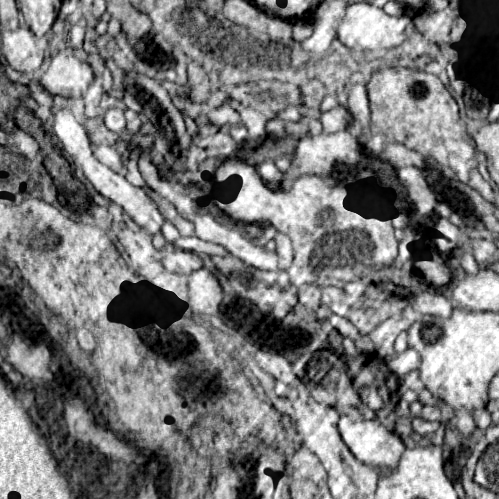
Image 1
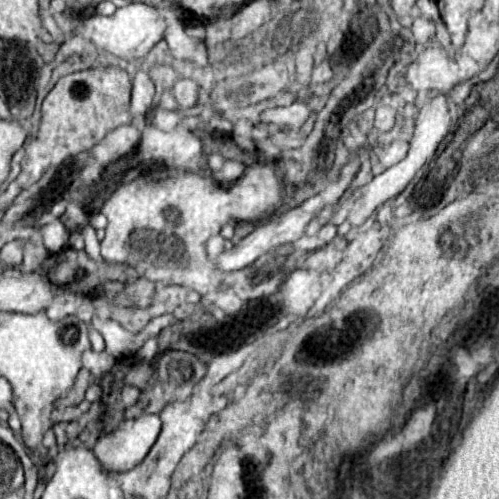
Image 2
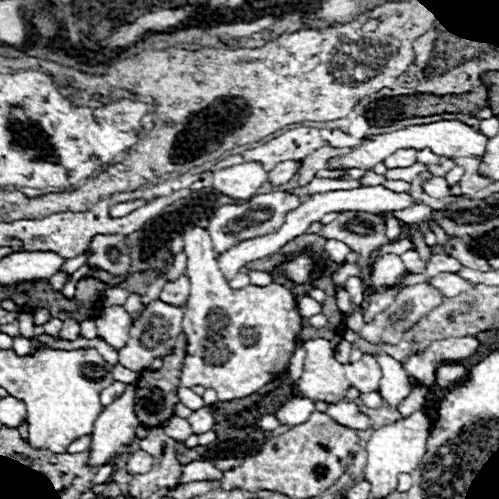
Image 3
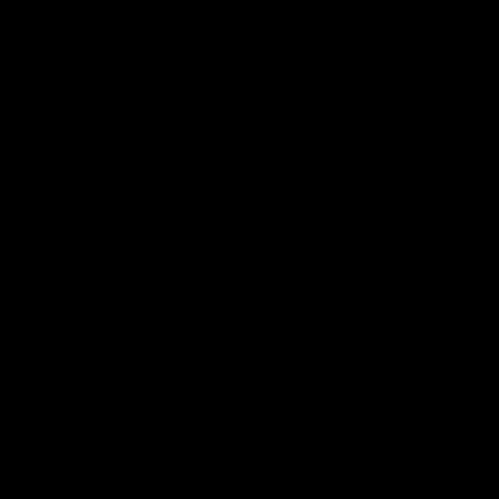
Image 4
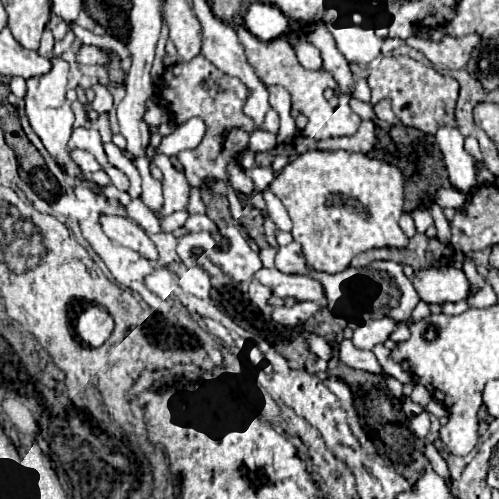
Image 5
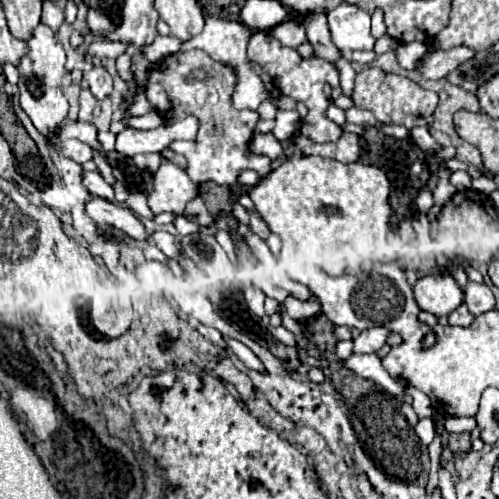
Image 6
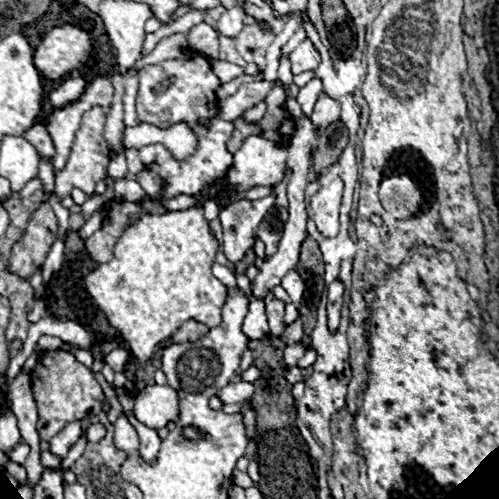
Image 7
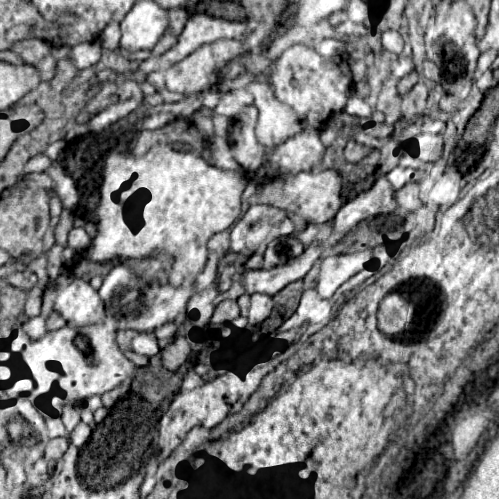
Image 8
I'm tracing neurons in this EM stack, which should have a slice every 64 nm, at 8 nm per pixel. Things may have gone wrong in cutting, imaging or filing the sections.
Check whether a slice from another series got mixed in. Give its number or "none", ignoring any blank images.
none

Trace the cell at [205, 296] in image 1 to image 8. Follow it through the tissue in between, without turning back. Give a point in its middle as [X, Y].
[337, 269]

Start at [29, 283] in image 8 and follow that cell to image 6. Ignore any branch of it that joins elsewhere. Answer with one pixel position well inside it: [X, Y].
[498, 271]

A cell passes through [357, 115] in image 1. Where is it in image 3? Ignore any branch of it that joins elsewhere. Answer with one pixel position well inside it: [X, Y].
[346, 413]

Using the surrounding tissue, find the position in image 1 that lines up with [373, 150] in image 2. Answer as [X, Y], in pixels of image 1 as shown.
[125, 150]

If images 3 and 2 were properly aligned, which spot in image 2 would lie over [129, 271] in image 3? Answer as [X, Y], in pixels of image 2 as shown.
[177, 349]

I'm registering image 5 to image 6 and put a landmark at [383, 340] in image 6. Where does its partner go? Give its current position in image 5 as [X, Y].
[381, 333]

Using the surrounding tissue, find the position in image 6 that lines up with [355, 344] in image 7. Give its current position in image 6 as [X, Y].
[246, 389]

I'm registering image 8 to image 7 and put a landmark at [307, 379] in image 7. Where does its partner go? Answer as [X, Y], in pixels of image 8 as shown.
[202, 384]

